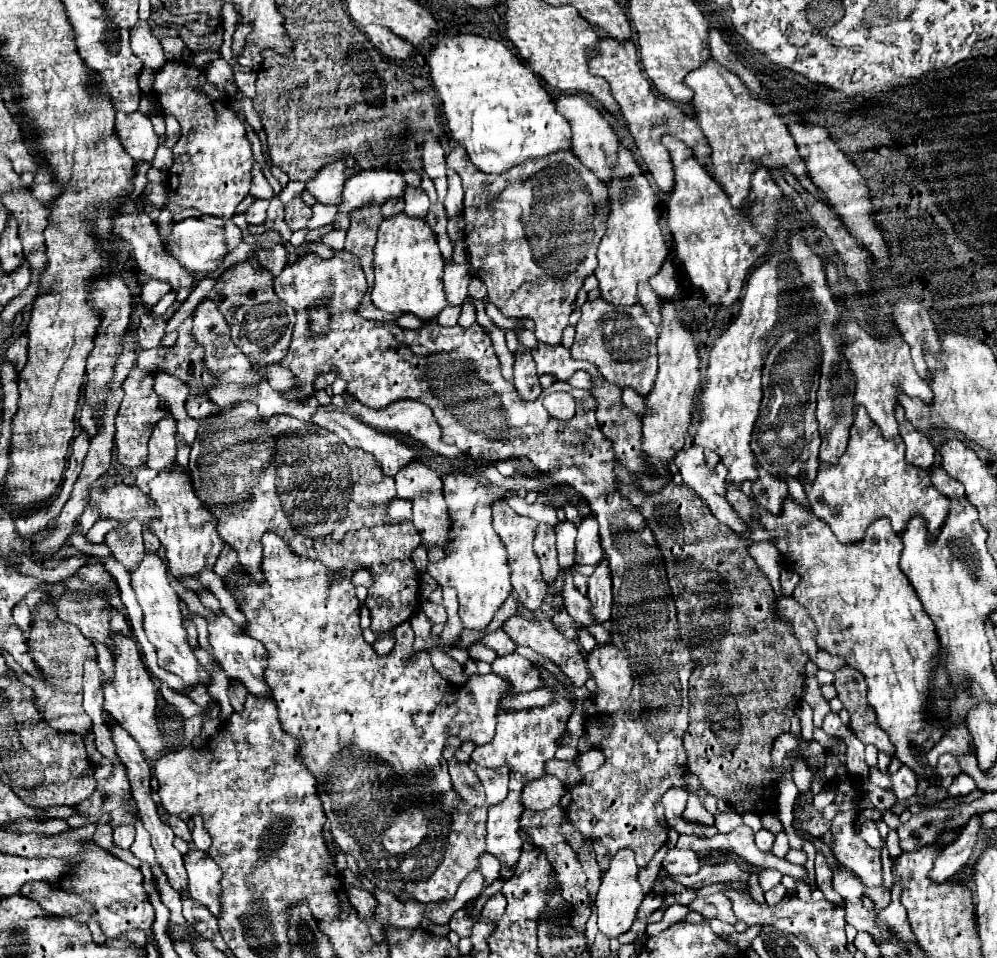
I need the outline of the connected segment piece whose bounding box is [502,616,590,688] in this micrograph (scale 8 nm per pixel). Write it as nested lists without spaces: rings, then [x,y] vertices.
[[[510,616],[508,620],[504,620],[502,630],[504,630],[518,646],[528,646],[528,648],[532,648],[534,652],[550,658],[558,668],[562,668],[562,672],[574,682],[576,688],[584,686],[584,682],[588,680],[590,674],[588,674],[588,668],[586,668],[586,658],[584,658],[582,648],[580,648],[574,640],[564,638],[564,636],[552,626],[550,620],[532,620],[532,618],[522,618],[522,616]]]

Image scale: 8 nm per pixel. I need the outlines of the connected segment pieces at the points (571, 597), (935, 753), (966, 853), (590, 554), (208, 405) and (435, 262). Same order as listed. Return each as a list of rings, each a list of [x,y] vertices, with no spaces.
[[[572,574],[566,576],[566,584],[562,588],[562,596],[564,596],[564,604],[568,614],[582,626],[590,626],[594,624],[594,614],[592,614],[592,602],[588,596],[582,596],[574,584],[572,584]]]
[[[962,722],[958,728],[952,728],[948,734],[944,734],[936,744],[934,748],[928,750],[928,764],[934,768],[934,764],[938,762],[938,756],[944,754],[944,752],[950,752],[954,756],[960,756],[960,754],[968,754],[968,748],[972,746],[972,738],[970,738],[970,732],[966,728],[966,724]]]
[[[974,814],[968,824],[962,828],[962,834],[958,840],[954,840],[952,844],[948,844],[944,848],[944,852],[938,856],[938,862],[934,862],[934,868],[930,870],[930,878],[944,882],[950,876],[954,876],[970,858],[974,844],[976,844],[976,836],[980,830],[980,814]]]
[[[586,514],[578,526],[576,538],[576,564],[598,564],[604,558],[604,550],[600,546],[598,522],[594,514]]]
[[[192,394],[188,400],[186,400],[186,410],[192,418],[196,420],[202,420],[214,412],[218,412],[218,406],[212,404],[206,394]]]
[[[408,214],[384,218],[378,228],[378,242],[374,246],[374,290],[372,302],[384,312],[410,312],[422,320],[434,320],[448,304],[442,282],[444,258],[438,250],[436,234],[426,220]]]

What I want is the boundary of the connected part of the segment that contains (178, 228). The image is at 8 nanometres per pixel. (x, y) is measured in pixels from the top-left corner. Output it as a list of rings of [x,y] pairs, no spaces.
[[[186,218],[180,222],[172,222],[164,248],[172,258],[176,258],[180,262],[180,266],[184,266],[190,272],[202,272],[204,276],[216,272],[220,268],[224,256],[228,254],[226,240],[224,240],[224,228],[212,226],[212,224],[204,222],[202,218]]]

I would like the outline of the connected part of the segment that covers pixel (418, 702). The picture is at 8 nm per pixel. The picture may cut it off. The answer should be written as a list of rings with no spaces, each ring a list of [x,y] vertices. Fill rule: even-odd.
[[[267,532],[261,539],[262,548],[264,548],[264,558],[262,558],[262,566],[260,566],[260,572],[264,576],[264,582],[256,582],[248,572],[244,570],[236,570],[236,572],[230,572],[224,580],[224,586],[226,590],[232,594],[232,598],[236,600],[240,612],[246,616],[246,626],[242,628],[244,634],[260,640],[266,648],[266,684],[270,686],[272,690],[272,698],[278,706],[278,720],[282,724],[282,728],[292,734],[292,736],[298,736],[302,738],[302,746],[298,750],[298,758],[300,762],[318,778],[322,780],[330,766],[340,758],[340,748],[346,748],[348,744],[358,744],[360,752],[362,754],[370,754],[370,756],[380,756],[382,760],[388,760],[392,764],[392,770],[400,776],[418,776],[418,774],[426,774],[426,772],[438,772],[442,764],[446,764],[446,760],[442,758],[442,750],[444,750],[444,744],[446,744],[446,738],[448,736],[460,736],[462,740],[472,740],[476,744],[486,744],[492,740],[494,736],[494,730],[496,730],[496,706],[498,706],[498,698],[502,698],[502,694],[506,694],[512,686],[510,682],[506,682],[504,678],[500,678],[498,674],[490,672],[486,676],[482,674],[474,674],[464,686],[454,686],[454,684],[448,684],[432,666],[430,662],[430,656],[426,652],[416,652],[414,650],[415,635],[412,630],[410,621],[407,620],[400,624],[395,630],[395,642],[394,648],[390,654],[384,654],[380,656],[362,636],[362,628],[360,628],[360,622],[358,622],[358,598],[354,594],[354,584],[351,582],[352,575],[358,570],[368,570],[366,566],[360,563],[348,562],[344,565],[344,574],[341,577],[334,577],[330,574],[330,570],[310,558],[304,558],[304,556],[298,556],[283,539],[273,532]]]

